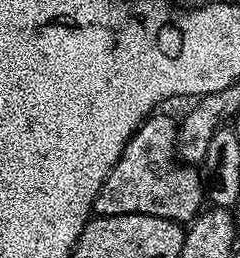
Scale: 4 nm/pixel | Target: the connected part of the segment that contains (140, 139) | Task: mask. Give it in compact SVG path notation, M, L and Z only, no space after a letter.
M152 113L144 119L143 124L125 145L109 177L105 177L105 185L101 185L95 198L96 216L148 215L165 217L172 219L174 223L186 225L204 206L204 176L194 166L180 165L177 162L176 120L159 114Z

